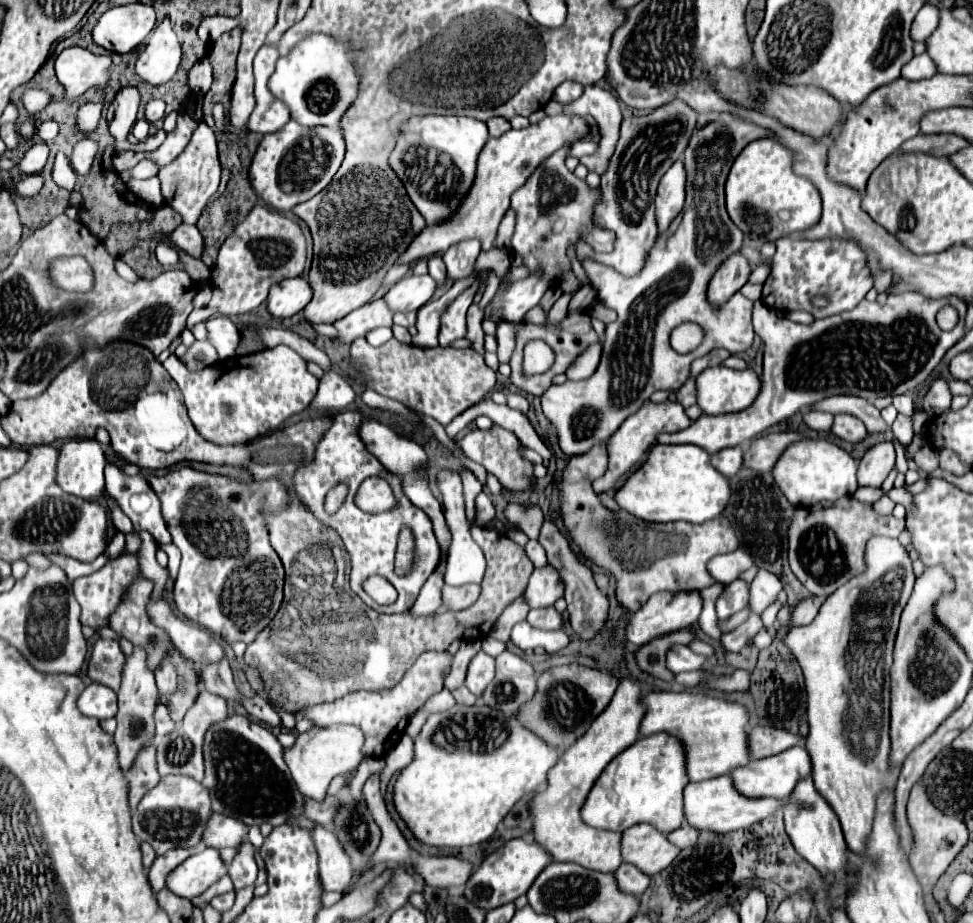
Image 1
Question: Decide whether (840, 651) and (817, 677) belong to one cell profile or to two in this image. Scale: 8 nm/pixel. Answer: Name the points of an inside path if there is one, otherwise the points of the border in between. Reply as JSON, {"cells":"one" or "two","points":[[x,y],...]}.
{"cells":"one","points":[[832,666]]}

